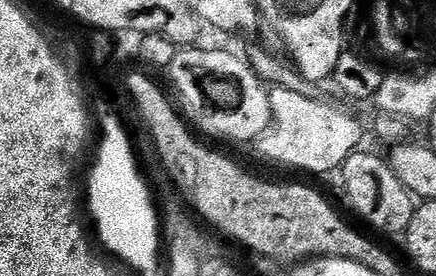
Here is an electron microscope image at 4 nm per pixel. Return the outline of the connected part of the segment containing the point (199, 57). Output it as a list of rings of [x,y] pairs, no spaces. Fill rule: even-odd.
[[[179,48],[168,68],[170,81],[182,100],[184,113],[186,108],[185,116],[199,134],[223,137],[226,141],[257,142],[274,119],[270,89],[242,57],[240,59],[236,54],[225,53],[222,49],[198,48]]]

